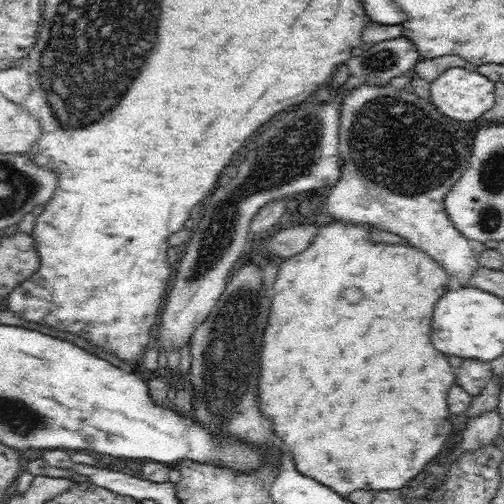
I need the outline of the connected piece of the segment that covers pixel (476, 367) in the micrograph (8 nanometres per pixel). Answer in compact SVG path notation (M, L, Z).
M464 359L456 376L456 384L470 396L480 395L493 377L488 362L478 359Z

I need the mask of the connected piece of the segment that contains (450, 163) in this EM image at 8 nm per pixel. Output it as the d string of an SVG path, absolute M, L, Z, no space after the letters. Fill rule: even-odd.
M360 84L358 88L348 90L340 103L341 176L330 188L328 212L335 220L372 225L402 236L412 247L422 249L442 265L446 273L458 278L462 284L469 284L472 273L480 267L479 261L474 255L473 243L453 225L443 203L450 189L468 169L468 148L464 138L468 140L470 132L464 128L464 122L446 117L429 99L405 90L398 91L390 85Z

